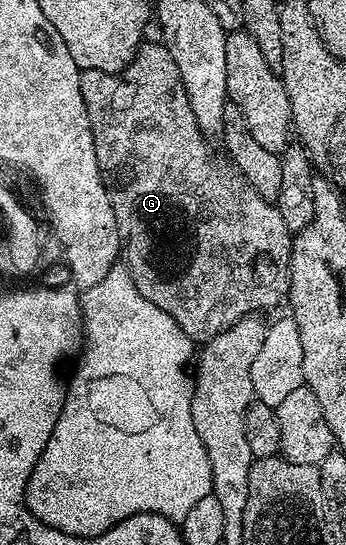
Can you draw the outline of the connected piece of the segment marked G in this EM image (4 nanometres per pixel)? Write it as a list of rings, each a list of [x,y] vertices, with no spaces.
[[[163,42],[156,44],[141,43],[136,57],[127,64],[123,72],[103,72],[102,70],[83,69],[80,73],[82,86],[82,102],[86,102],[86,114],[90,118],[90,130],[94,134],[94,154],[98,158],[98,170],[108,191],[110,206],[114,210],[116,225],[120,231],[122,262],[130,270],[130,278],[134,286],[138,286],[138,294],[146,298],[146,302],[154,302],[158,310],[166,310],[178,326],[194,342],[207,342],[220,332],[234,326],[243,316],[264,314],[267,308],[276,308],[288,299],[288,267],[292,253],[293,233],[289,232],[286,222],[282,222],[279,208],[271,200],[264,200],[257,192],[245,183],[239,175],[228,177],[220,169],[218,161],[212,157],[212,148],[198,122],[194,118],[194,110],[190,108],[190,98],[186,98],[186,86],[182,86],[182,74],[178,74],[178,66]]]

